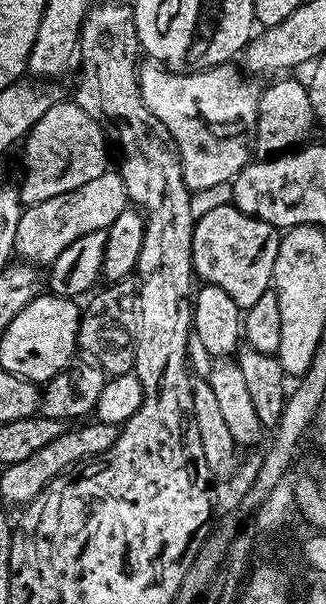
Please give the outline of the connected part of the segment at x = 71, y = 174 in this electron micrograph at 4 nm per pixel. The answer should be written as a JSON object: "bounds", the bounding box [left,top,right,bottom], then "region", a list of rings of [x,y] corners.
{"bounds":[18,100,102,204],"region":[[[61,100],[53,104],[34,124],[28,137],[23,139],[24,146],[24,179],[18,185],[18,193],[21,203],[31,204],[50,200],[62,192],[70,192],[86,180],[102,173],[100,166],[100,146],[102,150],[102,138],[97,127],[78,108],[74,100]]]}

